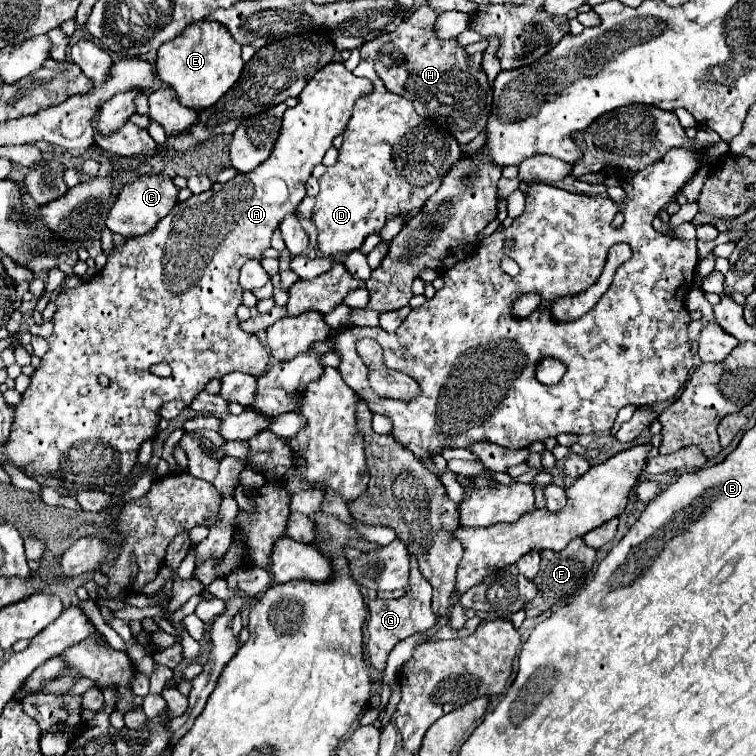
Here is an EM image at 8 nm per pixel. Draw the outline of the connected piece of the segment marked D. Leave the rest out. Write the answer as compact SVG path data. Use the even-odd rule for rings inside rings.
M361 60L353 72L371 78L375 90L357 100L353 118L343 132L339 158L319 178L321 190L315 198L315 224L319 232L317 244L325 256L349 254L369 234L381 232L387 220L413 216L437 192L445 172L461 160L461 146L455 136L447 134L433 120L429 122L419 116L411 100L389 92L381 84L373 60Z

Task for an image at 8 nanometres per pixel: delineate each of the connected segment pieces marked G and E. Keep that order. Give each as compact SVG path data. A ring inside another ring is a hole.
M411 556L411 578L413 578L413 586L411 590L407 590L401 598L397 600L369 600L369 622L367 622L367 630L369 630L369 644L367 644L367 654L369 654L369 662L371 666L383 674L385 672L385 664L387 664L387 656L389 652L395 648L397 642L425 632L427 628L431 628L437 622L437 614L431 610L431 584L421 576L419 564L417 560Z
M197 22L185 28L181 36L175 36L173 40L161 44L157 50L155 68L159 80L177 92L181 104L193 108L195 112L201 112L217 104L217 100L225 96L225 92L239 80L243 70L241 46L233 40L225 26L217 22Z

